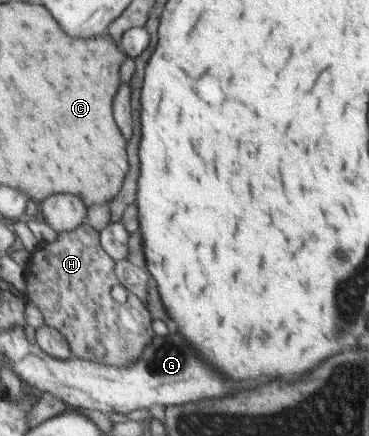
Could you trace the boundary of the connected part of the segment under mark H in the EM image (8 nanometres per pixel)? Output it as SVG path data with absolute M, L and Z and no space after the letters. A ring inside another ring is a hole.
M85 222L75 231L59 234L55 241L40 243L33 251L26 266L26 295L40 310L45 325L59 330L67 338L75 357L117 368L127 368L128 364L140 359L141 353L153 339L153 329L151 317L143 307L141 299L129 290L123 290L115 272L115 262L105 251L100 231Z

